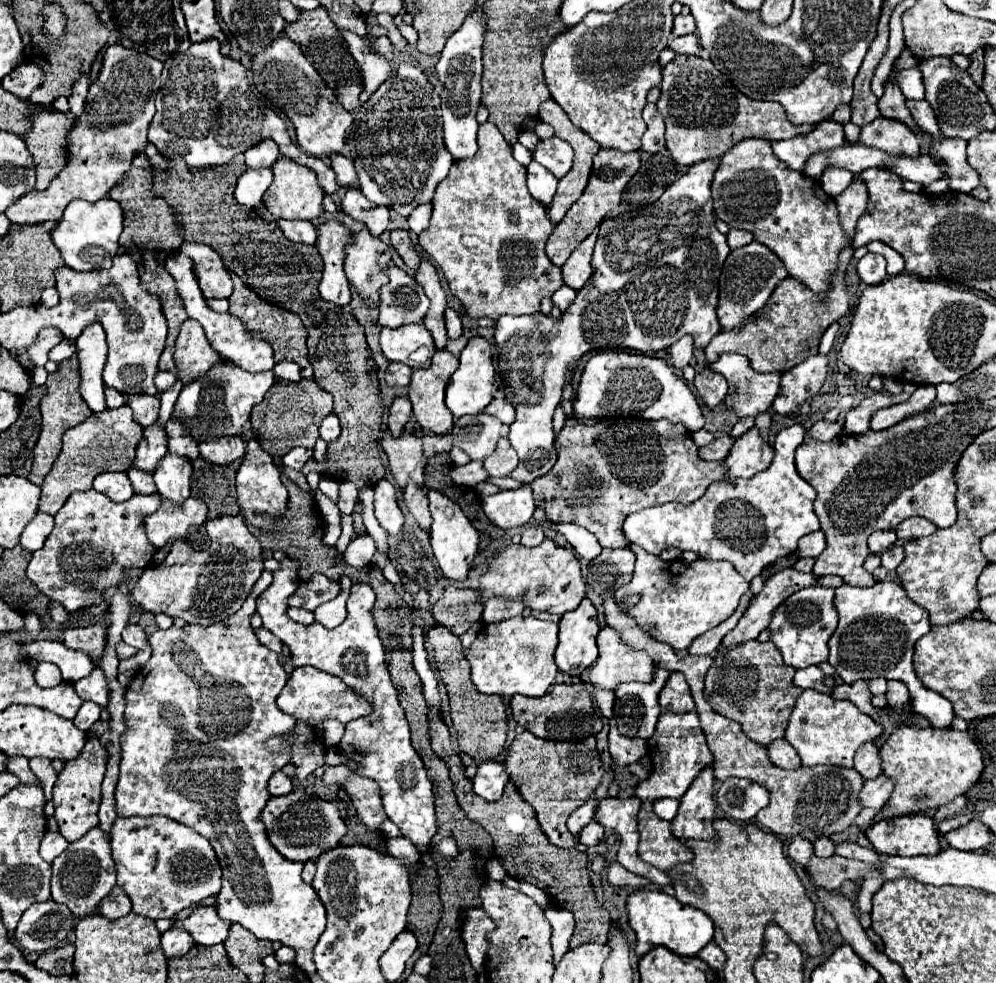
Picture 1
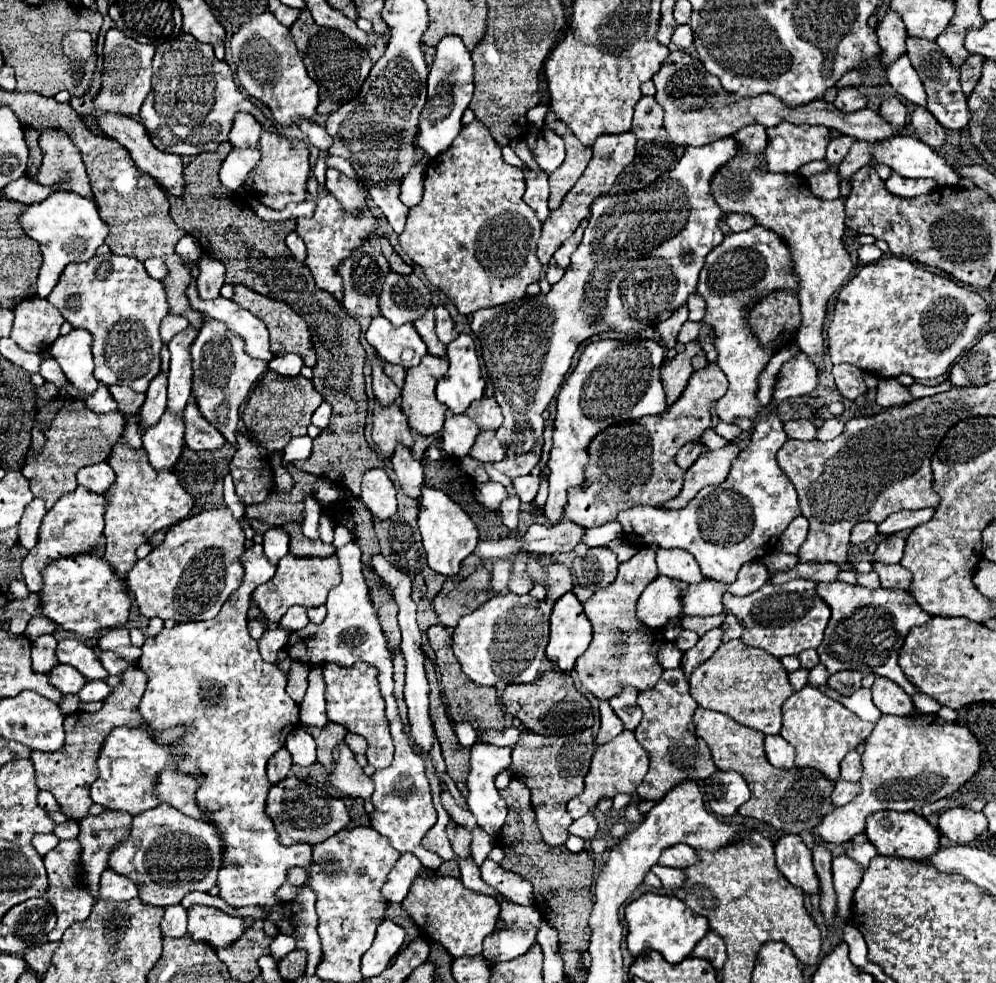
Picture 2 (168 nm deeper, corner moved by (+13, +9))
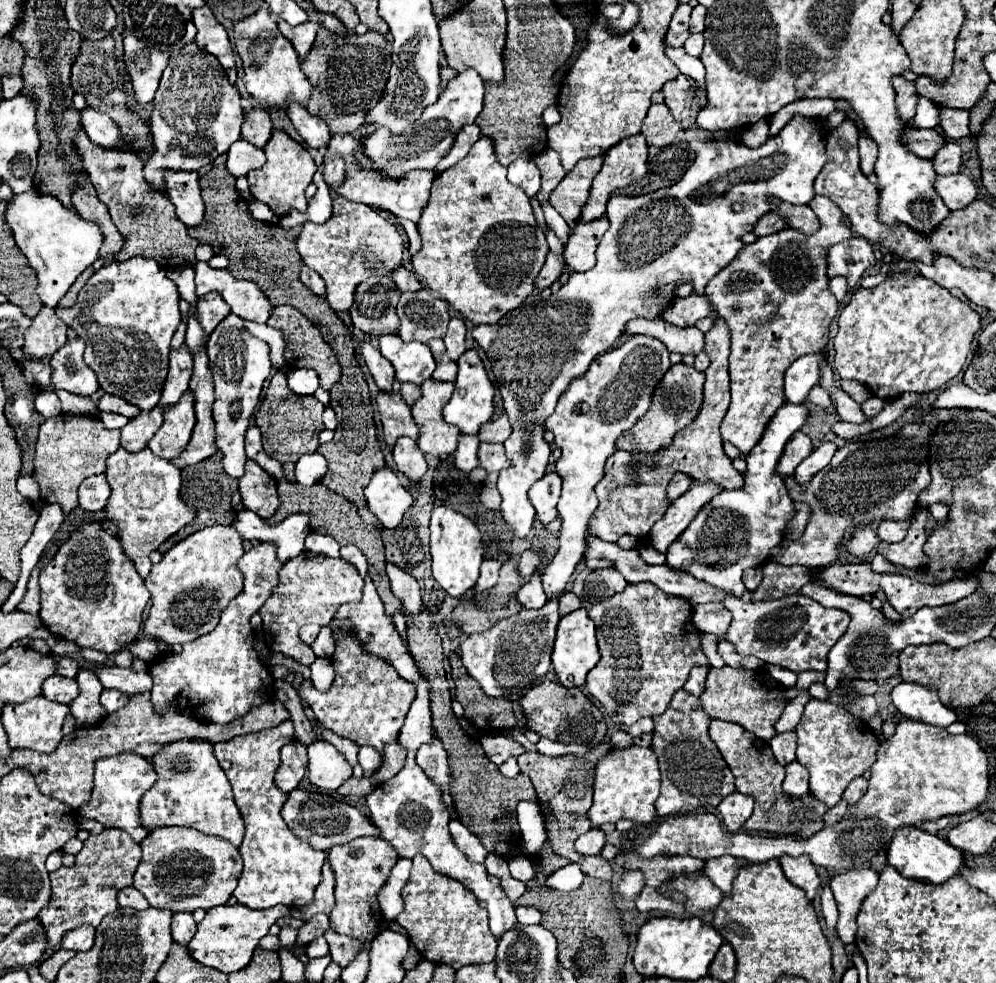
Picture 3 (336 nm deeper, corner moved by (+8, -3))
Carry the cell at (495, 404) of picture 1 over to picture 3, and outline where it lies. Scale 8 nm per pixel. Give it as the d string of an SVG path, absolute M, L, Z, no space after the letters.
M499 416L495 420L491 420L485 428L481 428L479 432L479 440L481 442L505 442L511 434L511 424L507 420L507 416Z

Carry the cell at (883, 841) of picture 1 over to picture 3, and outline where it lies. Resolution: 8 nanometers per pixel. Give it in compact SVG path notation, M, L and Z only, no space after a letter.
M909 826L909 828L899 828L893 840L889 842L887 850L889 864L895 866L903 876L907 878L917 878L917 880L927 880L931 884L943 884L951 876L959 874L961 868L965 866L965 856L959 848L951 846L947 840L941 840L935 834L929 834L921 828Z

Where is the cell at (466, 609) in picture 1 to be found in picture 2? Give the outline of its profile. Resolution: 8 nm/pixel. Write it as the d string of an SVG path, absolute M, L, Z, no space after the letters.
M480 568L462 580L448 578L442 584L442 590L436 594L432 606L438 614L440 624L454 628L464 614L484 604L484 600L490 596L490 572L486 568Z

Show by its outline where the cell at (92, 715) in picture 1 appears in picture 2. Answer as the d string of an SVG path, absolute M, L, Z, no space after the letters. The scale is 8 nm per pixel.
M96 680L96 682L88 682L88 684L78 692L78 700L80 700L80 704L96 702L96 700L106 700L108 694L110 694L110 688L106 686L106 682L104 682L104 680Z

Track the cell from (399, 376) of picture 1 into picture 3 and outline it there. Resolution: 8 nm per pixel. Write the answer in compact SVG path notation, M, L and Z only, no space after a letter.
M405 382L405 384L401 384L401 396L405 398L405 402L407 402L409 406L413 406L415 400L421 398L421 388L419 388L417 384L409 384L409 382Z

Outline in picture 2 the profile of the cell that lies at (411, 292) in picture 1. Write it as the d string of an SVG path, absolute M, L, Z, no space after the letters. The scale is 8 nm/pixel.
M388 272L378 296L378 304L380 314L390 320L392 326L402 326L420 318L432 304L432 296L418 276Z

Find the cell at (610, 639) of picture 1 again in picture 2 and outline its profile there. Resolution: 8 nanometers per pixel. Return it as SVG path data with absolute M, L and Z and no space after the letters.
M640 548L628 562L620 564L618 576L612 584L600 588L588 602L582 604L594 628L594 638L590 648L576 660L574 670L578 672L580 684L596 698L610 700L624 686L648 690L662 674L662 668L656 662L656 654L664 644L664 634L661 629L651 630L636 618L636 600L656 576L656 550Z

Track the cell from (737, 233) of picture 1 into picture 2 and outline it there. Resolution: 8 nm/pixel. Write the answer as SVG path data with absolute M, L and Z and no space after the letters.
M728 214L726 224L730 226L732 232L742 232L742 230L748 230L754 226L752 216L748 216L748 214Z

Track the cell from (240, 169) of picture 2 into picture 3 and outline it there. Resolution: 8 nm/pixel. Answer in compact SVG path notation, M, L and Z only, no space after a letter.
M241 138L231 144L227 154L229 154L229 158L227 158L227 170L235 178L245 176L249 170L261 168L267 162L267 158L263 154L263 148L257 148L251 142L241 140Z

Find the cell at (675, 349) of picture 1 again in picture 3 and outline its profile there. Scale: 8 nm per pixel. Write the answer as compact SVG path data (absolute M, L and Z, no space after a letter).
M693 292L687 298L675 298L673 304L663 312L663 318L675 326L693 326L697 320L709 316L711 312L713 306L707 296Z

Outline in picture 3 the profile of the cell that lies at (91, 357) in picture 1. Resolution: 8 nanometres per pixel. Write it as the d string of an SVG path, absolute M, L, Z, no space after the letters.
M81 338L67 340L65 346L61 346L51 356L51 382L49 390L67 390L71 394L81 396L93 396L99 388L95 372L83 362L83 350L85 342Z

